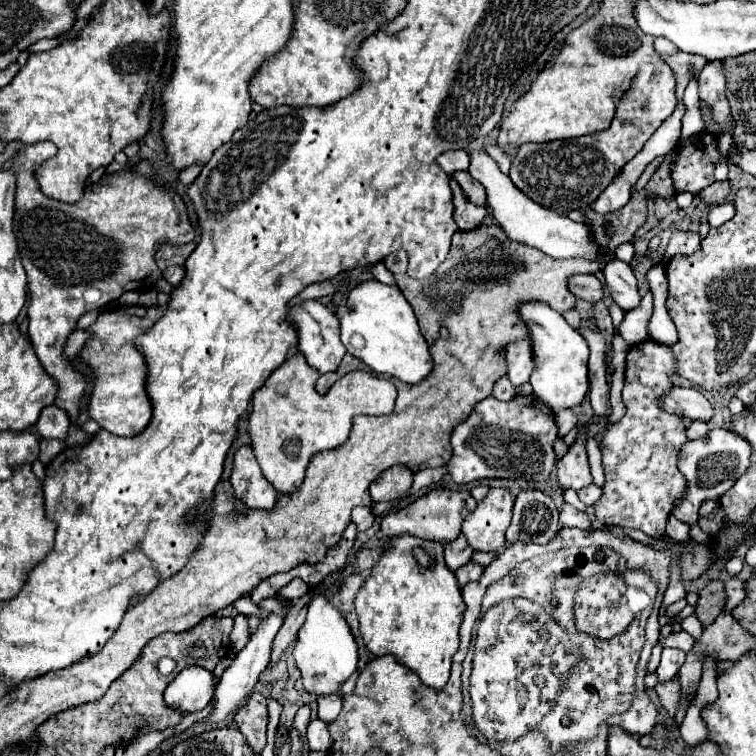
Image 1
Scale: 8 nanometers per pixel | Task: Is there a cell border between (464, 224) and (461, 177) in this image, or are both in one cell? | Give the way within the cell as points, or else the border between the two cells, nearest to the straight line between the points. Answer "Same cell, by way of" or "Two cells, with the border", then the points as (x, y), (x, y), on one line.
Two cells, with the border (451, 178), (459, 183), (465, 196), (471, 202), (479, 206), (487, 205)

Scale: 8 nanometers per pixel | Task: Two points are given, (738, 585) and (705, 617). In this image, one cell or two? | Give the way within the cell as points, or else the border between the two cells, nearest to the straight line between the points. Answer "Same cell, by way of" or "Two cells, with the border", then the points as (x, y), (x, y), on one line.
Two cells, with the border (723, 578), (724, 589), (726, 594), (726, 602), (723, 611)

